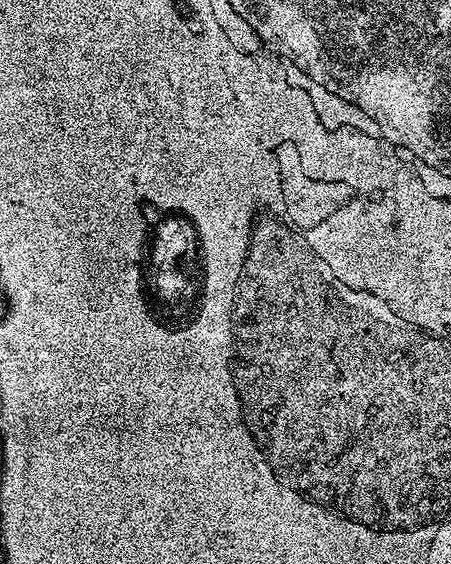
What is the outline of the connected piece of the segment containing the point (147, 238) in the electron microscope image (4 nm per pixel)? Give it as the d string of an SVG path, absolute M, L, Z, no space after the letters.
M143 205L143 242L139 244L139 301L143 301L143 310L155 325L155 329L163 329L163 333L187 333L199 316L203 313L203 297L207 297L207 249L203 249L203 233L199 233L199 221L187 213L187 209L163 209L163 205Z

